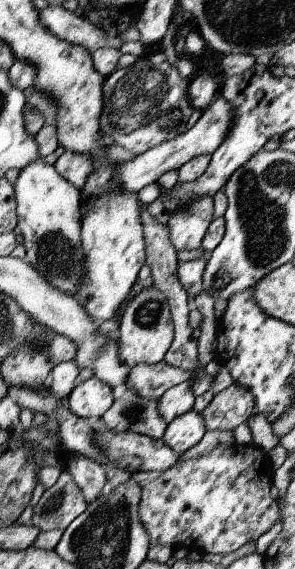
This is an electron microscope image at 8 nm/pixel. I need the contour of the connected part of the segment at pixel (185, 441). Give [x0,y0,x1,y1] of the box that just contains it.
[162,409,207,455]

